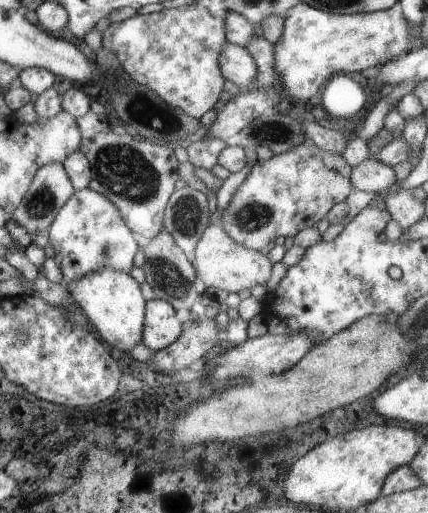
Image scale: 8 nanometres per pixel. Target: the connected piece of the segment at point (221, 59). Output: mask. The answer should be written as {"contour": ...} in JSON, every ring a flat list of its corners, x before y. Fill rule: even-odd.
{"contour":[[226,43,222,52,218,54,218,66,225,81,246,89,248,82,256,76,256,66,250,54,236,44]]}

